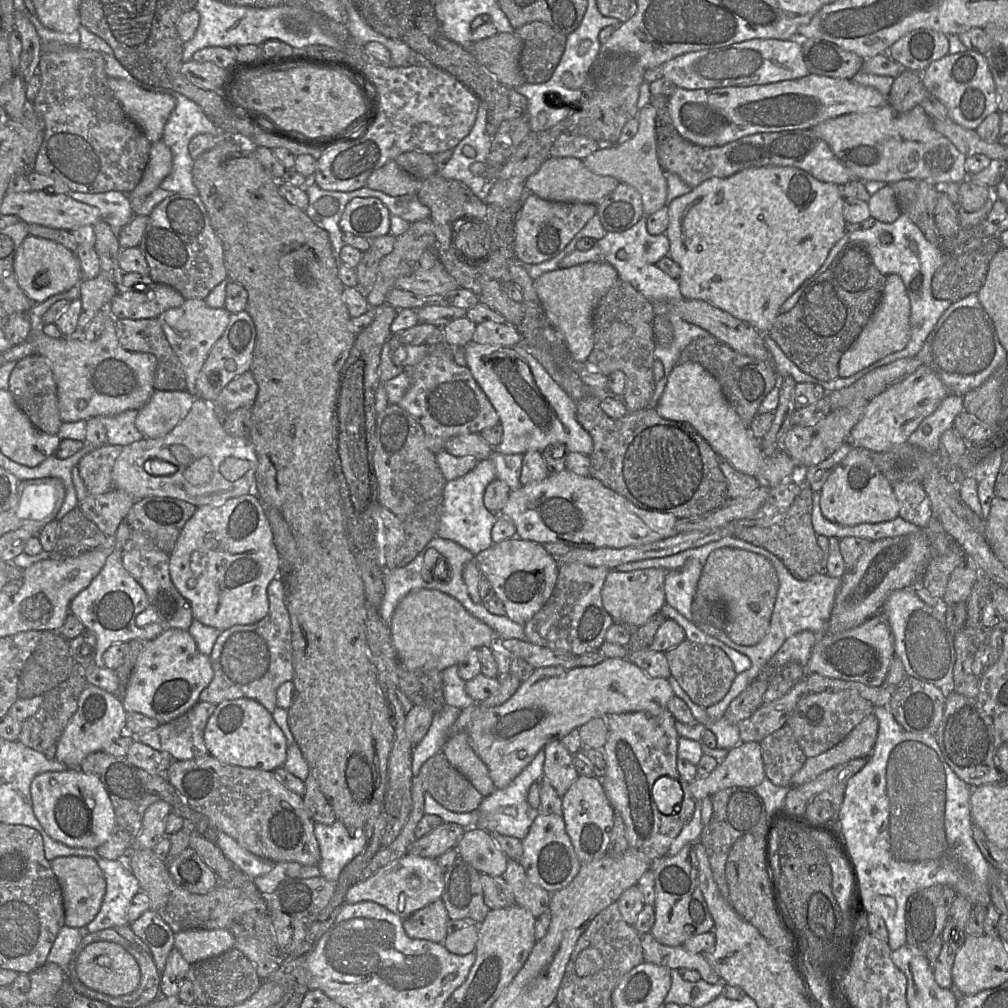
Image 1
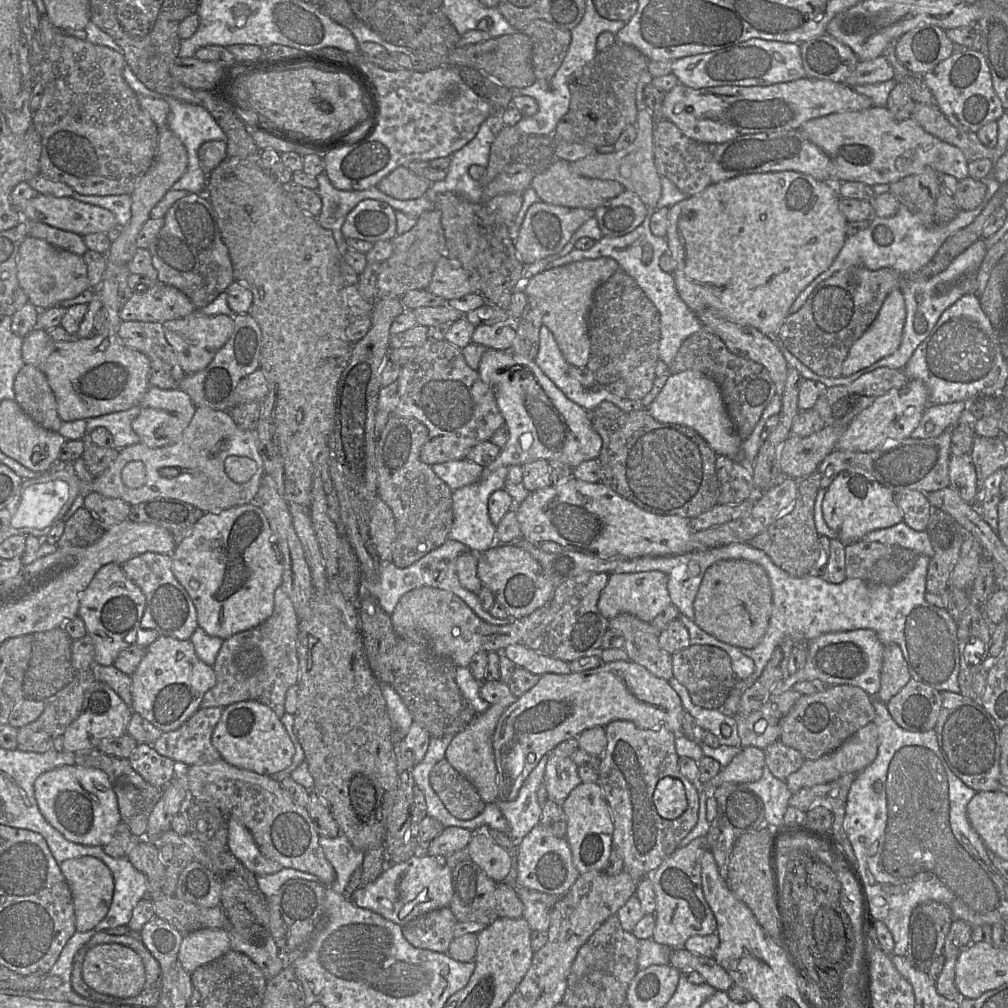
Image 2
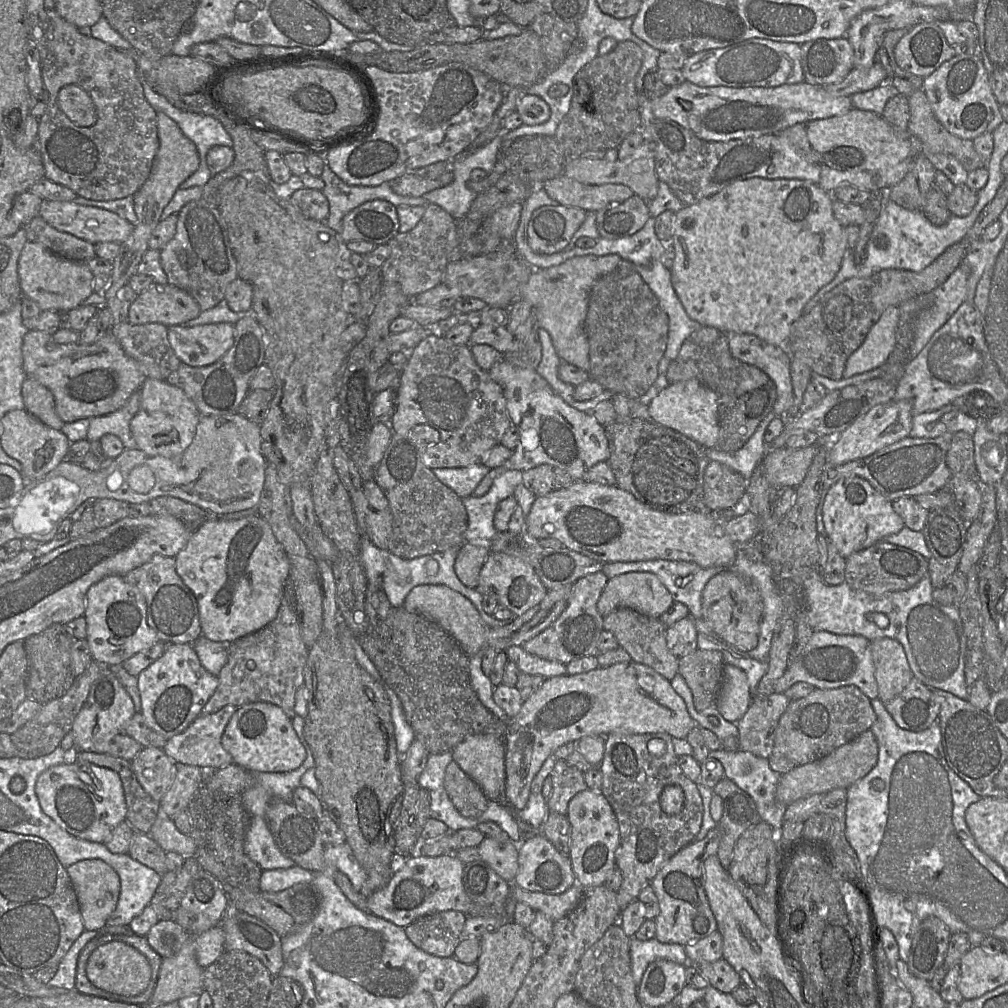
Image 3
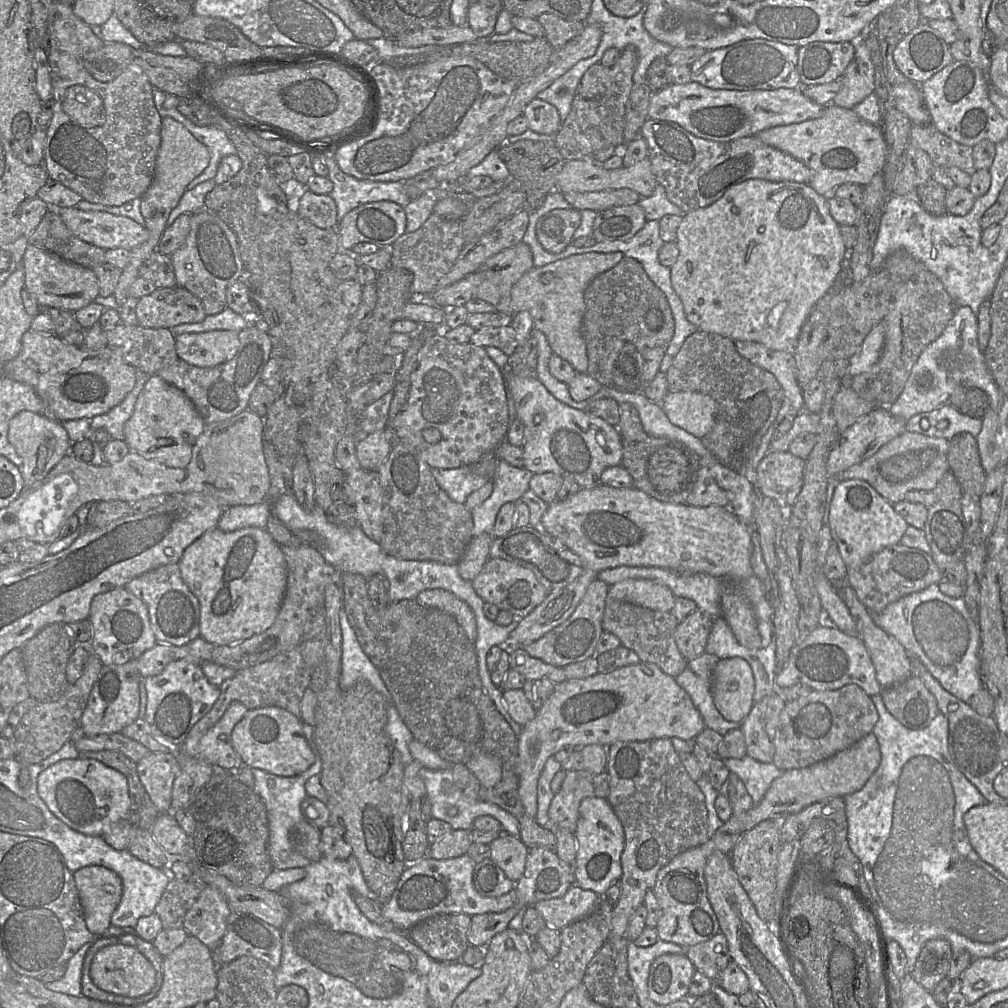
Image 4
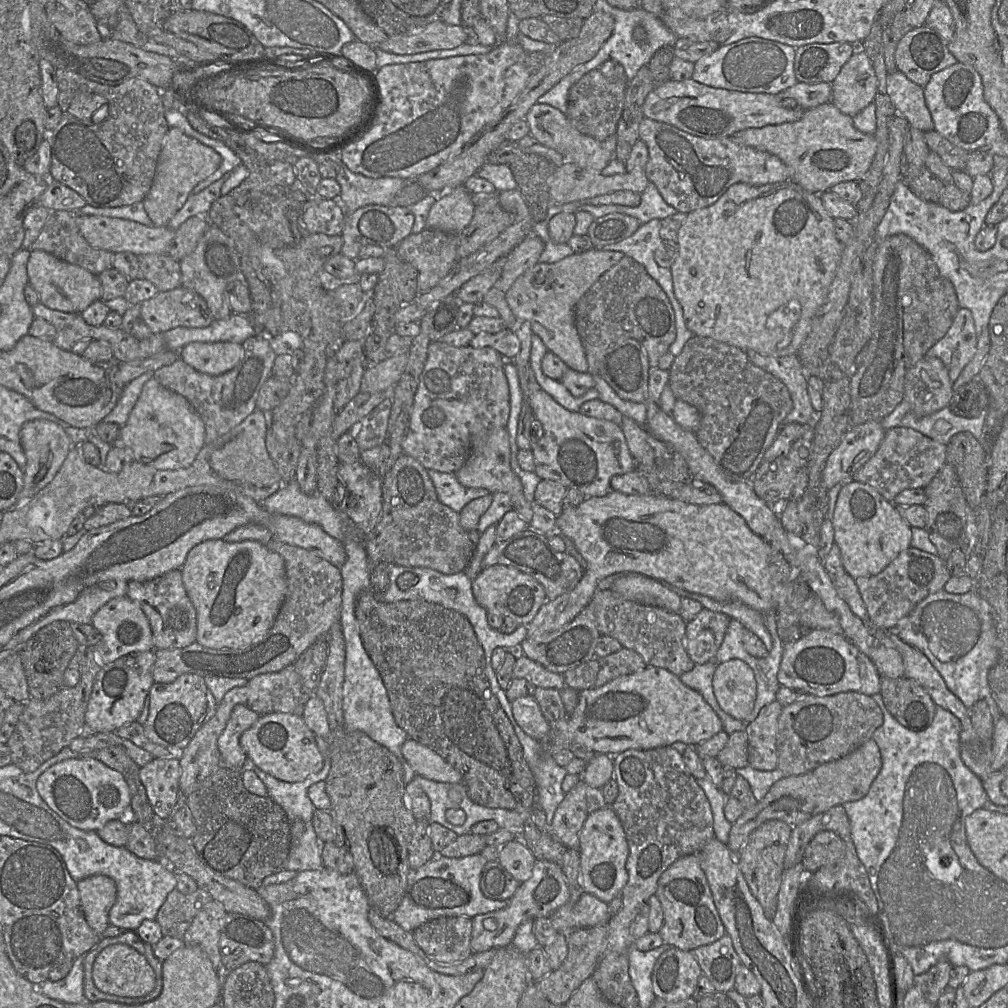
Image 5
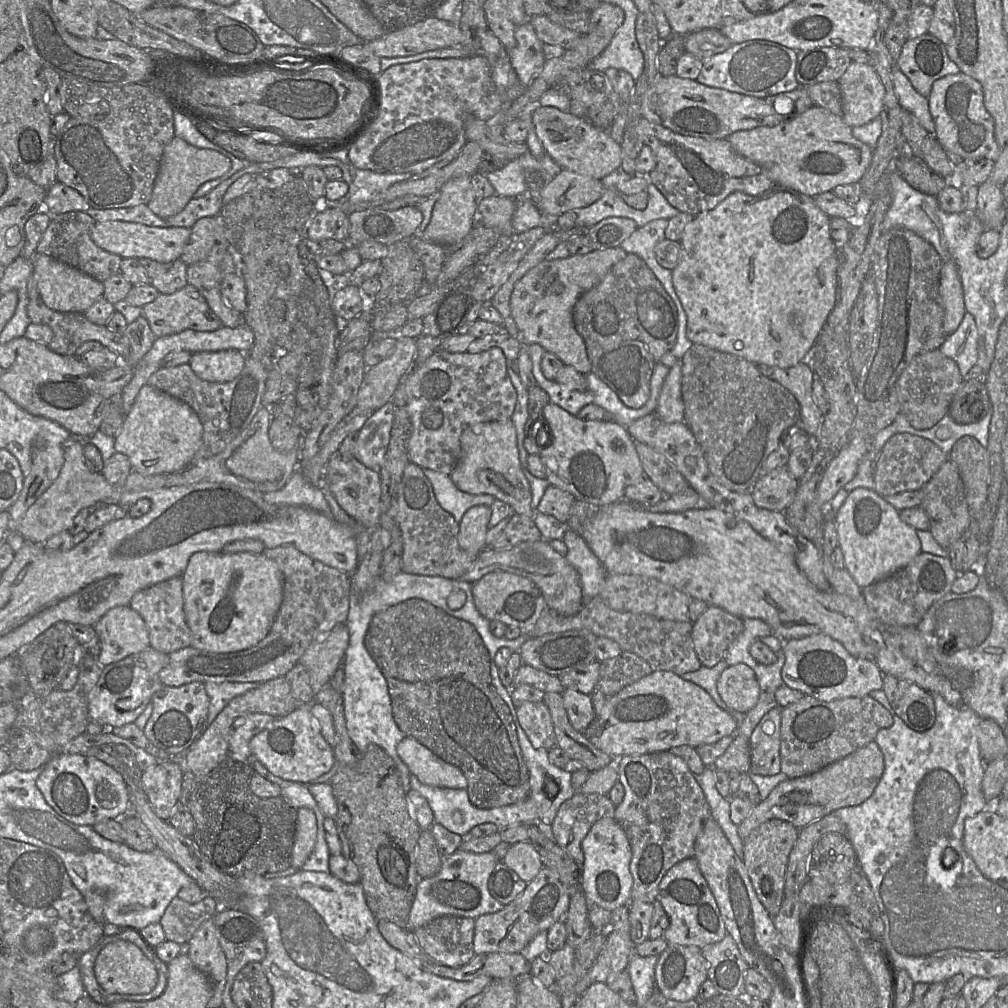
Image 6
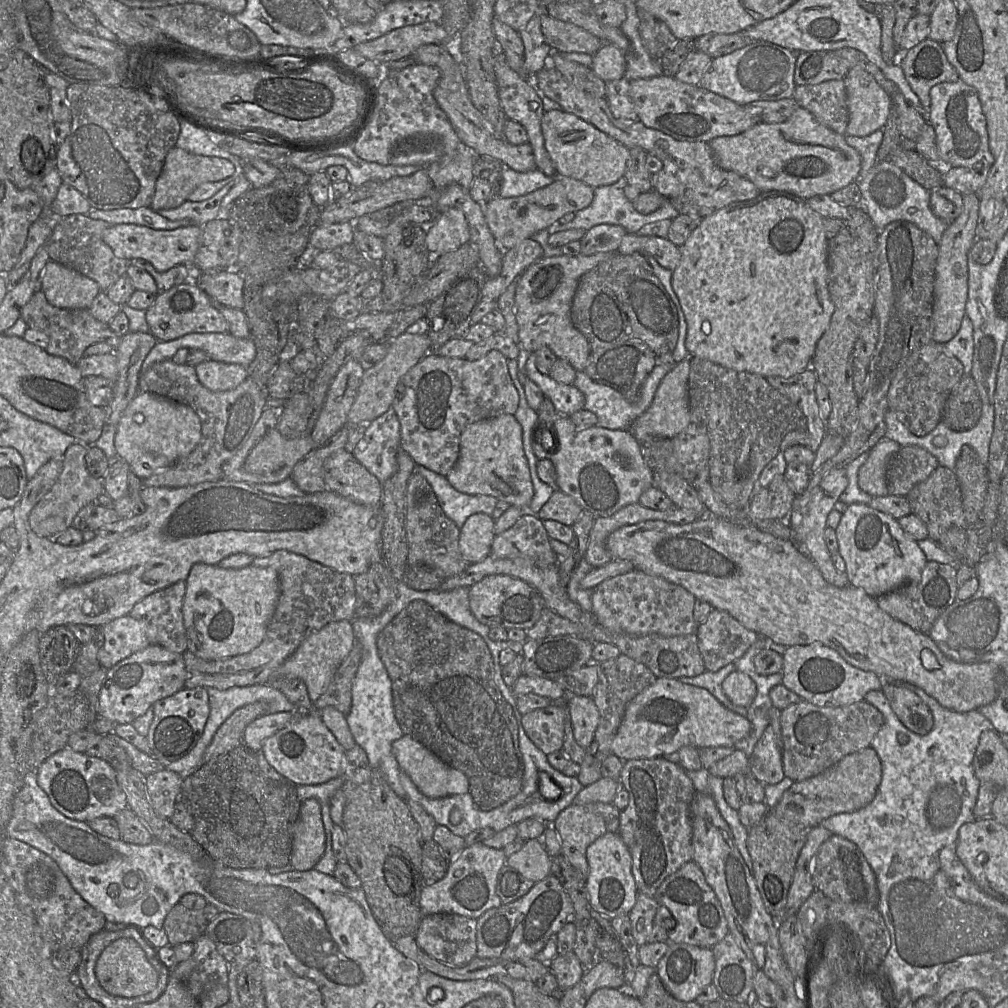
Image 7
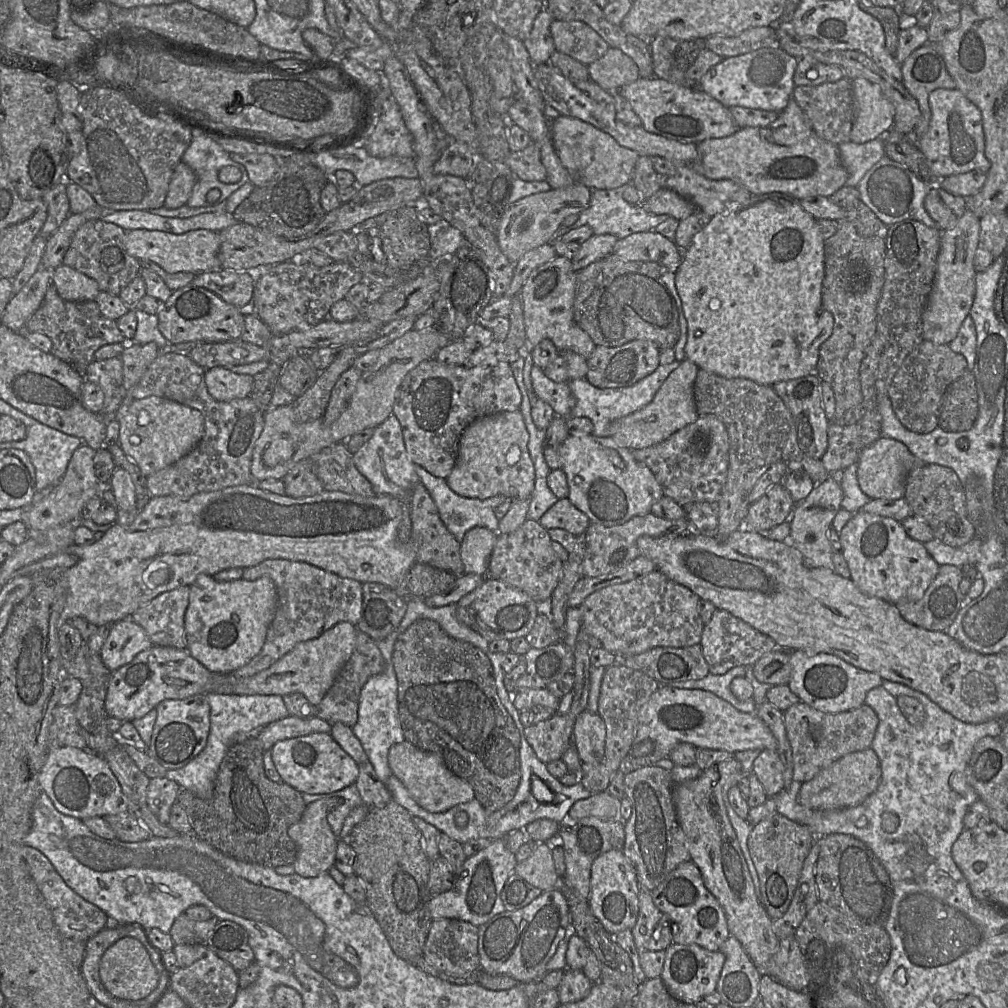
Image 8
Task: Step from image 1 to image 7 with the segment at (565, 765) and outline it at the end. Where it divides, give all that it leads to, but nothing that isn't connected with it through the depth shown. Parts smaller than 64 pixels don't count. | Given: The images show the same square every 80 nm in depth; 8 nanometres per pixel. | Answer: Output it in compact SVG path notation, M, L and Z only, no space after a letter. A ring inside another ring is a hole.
M591 802L585 804L572 803L560 812L553 827L561 839L562 854L585 878L589 872L587 848L599 837L608 832L618 833L620 827L620 812L613 803Z

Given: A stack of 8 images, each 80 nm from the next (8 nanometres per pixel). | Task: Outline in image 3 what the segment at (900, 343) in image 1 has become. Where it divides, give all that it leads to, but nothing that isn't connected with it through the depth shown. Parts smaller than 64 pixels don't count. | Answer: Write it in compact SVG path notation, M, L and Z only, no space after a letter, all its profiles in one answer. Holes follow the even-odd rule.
M899 306L887 307L863 343L847 359L843 377L873 370L886 362L896 343Z

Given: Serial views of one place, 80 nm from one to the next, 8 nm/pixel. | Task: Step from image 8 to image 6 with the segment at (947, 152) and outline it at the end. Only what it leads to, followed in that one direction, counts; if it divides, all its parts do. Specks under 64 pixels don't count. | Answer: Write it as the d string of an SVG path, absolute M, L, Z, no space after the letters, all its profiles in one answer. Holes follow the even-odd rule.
M959 72L946 75L933 82L928 97L929 110L935 123L935 137L946 152L966 159L996 161L1000 150L994 134L994 120L984 106L981 84Z

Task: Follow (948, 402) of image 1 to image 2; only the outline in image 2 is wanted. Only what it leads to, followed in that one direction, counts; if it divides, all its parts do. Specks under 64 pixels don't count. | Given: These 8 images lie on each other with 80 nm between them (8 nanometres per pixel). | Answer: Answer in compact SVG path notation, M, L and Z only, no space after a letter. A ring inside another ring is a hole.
M964 401L928 405L923 412L919 425L911 432L910 437L918 439L937 437L946 429L953 428L957 423L974 426L978 419L964 408ZM927 422L934 424L931 432L925 431Z

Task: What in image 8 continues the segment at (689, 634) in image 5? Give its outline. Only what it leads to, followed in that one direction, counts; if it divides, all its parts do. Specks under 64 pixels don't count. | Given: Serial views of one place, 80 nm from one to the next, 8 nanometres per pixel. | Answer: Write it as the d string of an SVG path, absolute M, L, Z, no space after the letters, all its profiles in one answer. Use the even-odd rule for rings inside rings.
M717 609L710 621L704 625L700 645L702 647L703 656L709 666L709 672L712 674L724 674L735 666L753 667L764 654L777 647L783 647L777 646L776 641L768 634L755 629L748 623L723 609Z

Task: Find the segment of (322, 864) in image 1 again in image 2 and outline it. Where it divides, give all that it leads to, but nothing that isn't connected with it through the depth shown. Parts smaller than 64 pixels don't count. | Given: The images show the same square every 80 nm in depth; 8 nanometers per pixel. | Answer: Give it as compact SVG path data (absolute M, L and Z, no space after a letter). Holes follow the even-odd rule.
M343 834L334 838L319 836L319 843L326 859L332 865L336 873L336 880L329 887L337 893L344 894L348 884L345 882L341 862L348 862L349 860L363 862L365 852L355 849Z

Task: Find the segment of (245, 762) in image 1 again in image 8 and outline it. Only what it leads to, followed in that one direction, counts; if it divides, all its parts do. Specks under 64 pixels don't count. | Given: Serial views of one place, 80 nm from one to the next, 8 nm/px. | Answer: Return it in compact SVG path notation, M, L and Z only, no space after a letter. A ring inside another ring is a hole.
M311 733L285 739L271 747L272 760L281 779L301 793L333 793L353 785L359 764L334 740L330 733Z

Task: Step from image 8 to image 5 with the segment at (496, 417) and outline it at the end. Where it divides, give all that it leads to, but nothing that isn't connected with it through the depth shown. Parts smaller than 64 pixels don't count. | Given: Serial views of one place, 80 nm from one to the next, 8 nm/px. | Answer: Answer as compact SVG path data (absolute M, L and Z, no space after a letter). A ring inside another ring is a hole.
M506 427L488 429L488 431L482 431L471 437L471 453L464 465L455 472L455 475L459 483L465 487L484 488L490 493L504 492L508 494L513 509L524 521L530 523L533 517L531 503L525 498L522 482L512 470L510 461L511 449Z

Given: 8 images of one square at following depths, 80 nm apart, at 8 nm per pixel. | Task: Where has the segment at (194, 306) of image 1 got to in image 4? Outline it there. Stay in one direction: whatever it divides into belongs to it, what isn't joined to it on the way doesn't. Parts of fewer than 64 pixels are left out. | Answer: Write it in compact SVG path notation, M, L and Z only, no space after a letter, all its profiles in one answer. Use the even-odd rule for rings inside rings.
M228 330L183 333L175 337L178 358L200 368L212 368L229 361L238 347L238 334Z

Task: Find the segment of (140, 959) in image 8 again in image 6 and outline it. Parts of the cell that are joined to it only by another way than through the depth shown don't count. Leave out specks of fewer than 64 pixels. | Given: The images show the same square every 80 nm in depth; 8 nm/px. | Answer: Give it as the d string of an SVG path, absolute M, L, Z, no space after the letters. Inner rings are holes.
M118 940L104 946L95 961L94 973L101 988L109 994L148 994L155 988L158 980L152 961L138 946L125 940Z

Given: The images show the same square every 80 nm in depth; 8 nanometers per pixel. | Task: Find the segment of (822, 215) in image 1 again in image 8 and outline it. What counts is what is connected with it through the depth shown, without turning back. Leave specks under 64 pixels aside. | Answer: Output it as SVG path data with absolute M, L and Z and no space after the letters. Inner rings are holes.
M752 197L747 204L716 214L710 219L706 227L694 236L689 247L682 251L681 261L674 273L677 295L687 320L686 358L695 363L698 368L728 379L747 378L769 386L773 386L778 381L816 374L819 349L821 344L832 334L834 318L832 313L824 309L822 305L822 286L825 276L825 240L822 237L817 220L800 206L799 200Z

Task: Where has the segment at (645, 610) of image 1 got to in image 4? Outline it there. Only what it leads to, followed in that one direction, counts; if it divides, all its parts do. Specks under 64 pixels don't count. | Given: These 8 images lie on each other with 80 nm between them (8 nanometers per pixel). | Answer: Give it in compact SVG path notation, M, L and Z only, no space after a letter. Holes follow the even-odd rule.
M626 579L610 585L607 592L607 599L622 600L661 612L670 612L675 598L665 584L649 579Z

